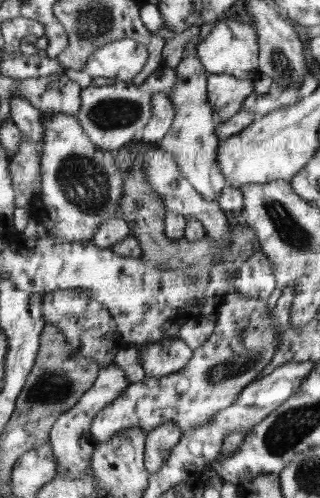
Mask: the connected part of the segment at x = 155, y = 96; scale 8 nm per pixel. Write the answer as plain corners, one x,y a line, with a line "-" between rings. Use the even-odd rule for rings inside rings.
152,93
152,117
139,138
146,143
156,143
165,138
172,128
176,112
166,93

